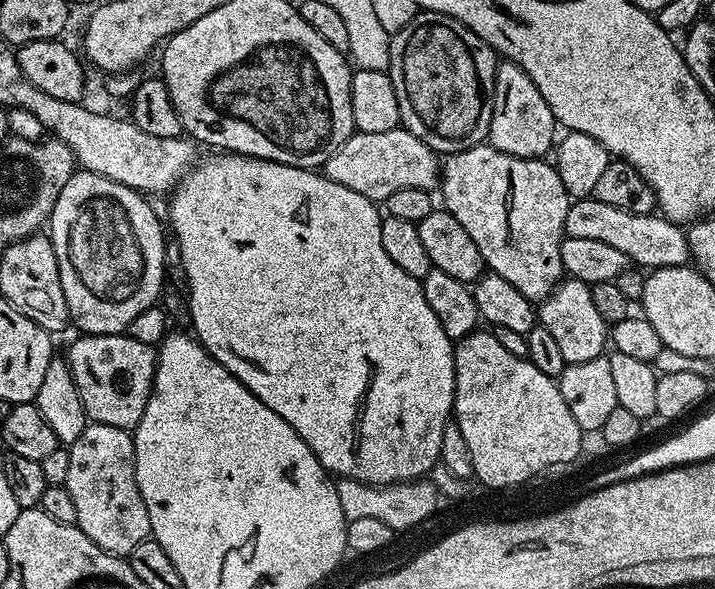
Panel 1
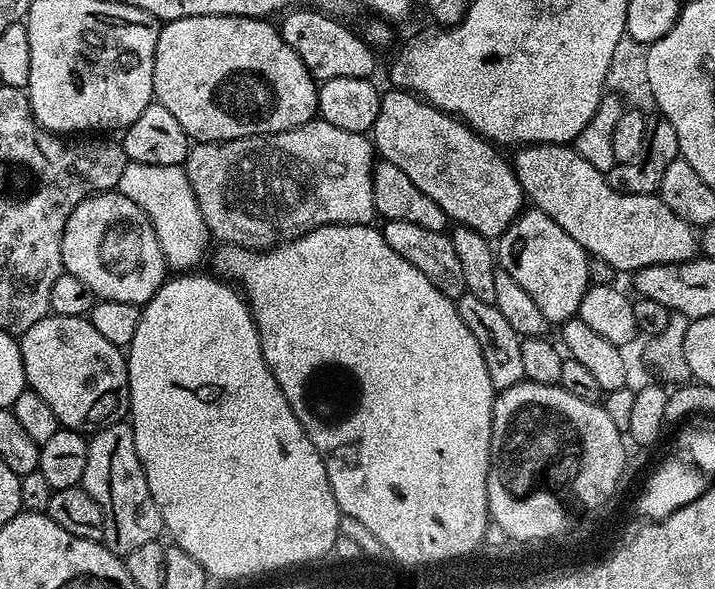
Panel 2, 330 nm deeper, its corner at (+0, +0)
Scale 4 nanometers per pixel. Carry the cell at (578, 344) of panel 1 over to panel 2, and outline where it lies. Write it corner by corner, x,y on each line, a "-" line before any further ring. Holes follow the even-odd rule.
533,207
521,211
513,224
498,237
494,251
499,267
510,274
534,302
538,302
538,310
542,310
549,325
559,326
579,313
582,298
590,287
590,257
574,238
570,238
570,234
566,234
566,230
562,230
562,226
558,226
558,222
554,222
554,218

